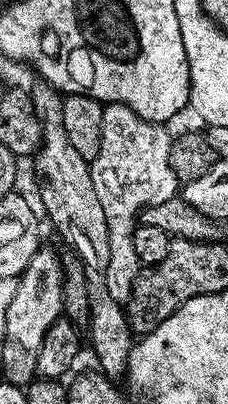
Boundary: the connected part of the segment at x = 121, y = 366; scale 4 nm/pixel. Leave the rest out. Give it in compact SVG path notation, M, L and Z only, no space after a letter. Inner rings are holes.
M36 80L35 86L30 86L29 92L31 102L37 111L39 120L39 132L41 140L39 151L34 154L35 173L39 176L39 197L43 200L43 209L47 212L47 217L51 220L53 228L59 232L61 240L67 244L66 248L75 253L81 259L85 267L85 283L89 291L89 315L90 323L86 327L86 332L91 335L91 349L95 352L95 361L104 377L108 379L122 378L127 371L127 360L131 354L133 344L133 330L128 314L124 306L117 299L109 295L109 270L111 267L111 244L109 243L109 227L105 219L105 211L101 211L101 203L97 199L97 191L93 191L91 182L91 166L85 159L81 159L81 154L65 139L65 127L61 123L61 107L63 97L58 89L48 85L46 81Z

